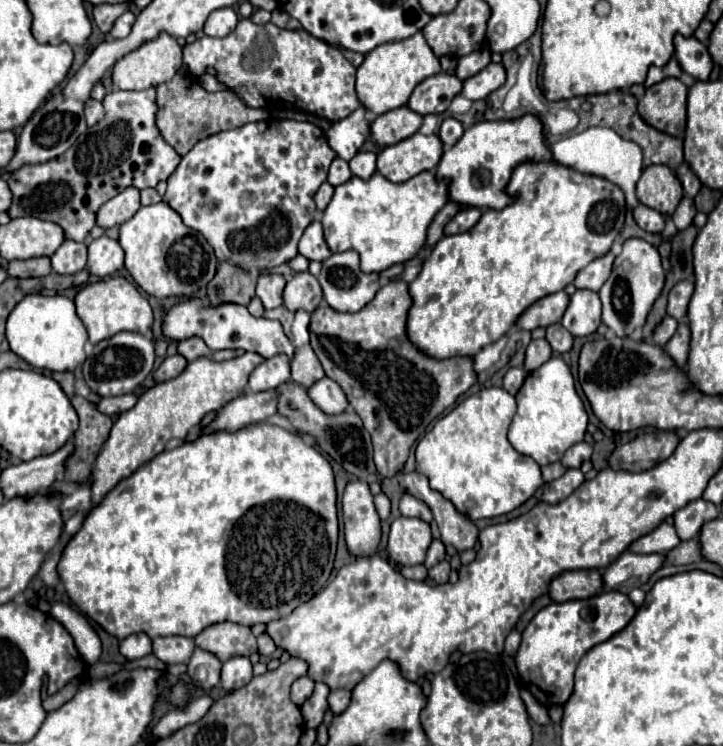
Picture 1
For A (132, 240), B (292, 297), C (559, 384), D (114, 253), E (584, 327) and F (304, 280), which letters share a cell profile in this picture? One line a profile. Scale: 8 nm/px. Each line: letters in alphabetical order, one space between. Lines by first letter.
A
B F
C
D
E

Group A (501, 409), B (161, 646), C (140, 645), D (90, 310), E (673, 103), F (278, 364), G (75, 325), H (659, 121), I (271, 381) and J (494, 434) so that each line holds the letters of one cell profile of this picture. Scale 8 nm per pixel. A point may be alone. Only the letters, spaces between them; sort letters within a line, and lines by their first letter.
A J
B
C
D
E H
F I
G

